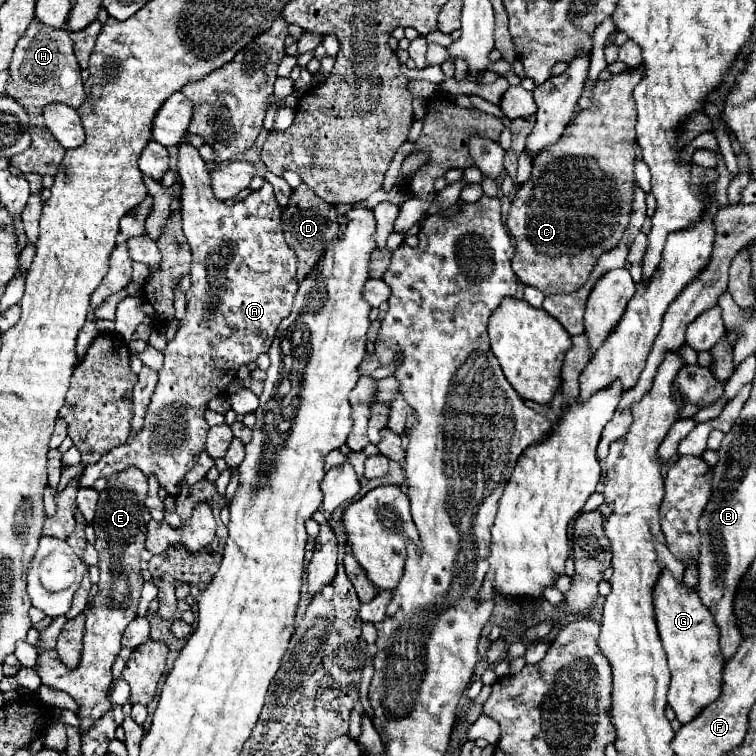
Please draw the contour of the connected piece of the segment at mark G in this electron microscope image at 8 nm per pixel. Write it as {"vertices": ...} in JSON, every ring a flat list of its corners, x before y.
{"vertices":[[669,571,659,577,653,595,657,627,671,669,669,705,675,711,677,721,685,725,719,697,719,679,725,667,725,659,719,647,719,627,707,613,707,607,703,607,697,591,691,591,683,583,677,583]]}

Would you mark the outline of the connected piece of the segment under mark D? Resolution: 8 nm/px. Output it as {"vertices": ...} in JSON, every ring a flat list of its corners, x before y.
{"vertices":[[305,183,297,191,293,191,291,203,283,211,281,227,283,227,287,243,295,249,297,259,299,259,297,279,305,279,307,277,307,271,311,271,311,267,319,261,319,255,323,255,323,247,331,239,337,239,339,231,341,231,339,223,337,223,337,211,335,211,335,207,329,205,329,203,325,203,323,199,319,199]]}

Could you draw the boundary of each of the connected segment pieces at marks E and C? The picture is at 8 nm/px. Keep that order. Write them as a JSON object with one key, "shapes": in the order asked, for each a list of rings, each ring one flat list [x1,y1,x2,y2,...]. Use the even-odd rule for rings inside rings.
{"shapes":[[[129,467,117,475,137,475,137,481,131,477,117,477,123,491,101,491,99,493,99,509,95,517,95,549,99,553,99,593,93,599,93,607,87,611,87,629,83,637,83,657,75,671,69,671,59,661,55,649,43,651,37,659,37,673,41,681,53,689,69,693,81,707,81,731,89,731,101,715,111,709,111,701,107,699,107,687,113,681,111,665,115,663,121,651,121,637,127,625,137,617,139,595,145,579,141,577,141,551,145,549,145,525,151,521,149,509,145,507,147,497,147,477]],[[633,67,633,69,627,69,619,75,611,75,611,79,607,81,597,81,595,87,593,87,593,105,585,111,579,111,577,117,579,121,575,123,569,123,563,137,559,139,559,143,555,147,549,147,547,151,543,151,543,155,539,155,539,159,535,159,533,163,533,173,531,173,531,179,527,183,523,183,511,203,511,211,509,211,509,217,505,221,507,225,507,231,509,235,513,237,513,243,517,247,517,253,513,257,513,271,517,273,519,281,523,285,531,285,531,287,537,287,543,295,557,295,557,293,573,293,577,291,579,287,585,285,589,273,593,271,597,259,601,257,601,253,613,249,619,239,623,237,623,231,627,229,629,225,629,217,631,217,631,207,633,207,633,189,635,189,635,101,633,101,633,95,631,91,635,89,635,85,643,79,643,67]]]}

